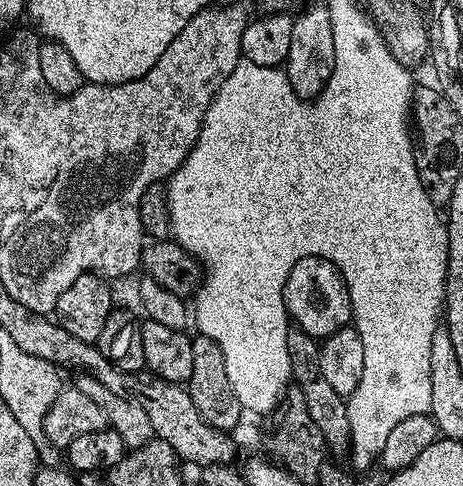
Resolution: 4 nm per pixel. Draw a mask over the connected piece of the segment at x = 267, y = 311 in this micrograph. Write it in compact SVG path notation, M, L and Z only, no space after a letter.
M374 19L336 20L333 22L335 38L335 66L331 78L321 95L312 100L302 100L295 94L287 74L280 68L256 65L242 58L235 70L221 85L209 109L201 122L193 148L187 158L173 171L167 181L169 197L169 230L172 239L182 248L186 248L194 258L203 265L203 279L191 300L191 314L196 331L215 341L224 356L224 369L228 382L235 392L244 411L255 414L270 415L284 396L291 382L287 336L291 329L291 321L285 311L285 283L287 274L303 257L321 257L330 261L344 278L351 298L352 325L363 347L363 373L359 378L359 386L348 399L353 401L353 422L367 422L367 450L381 453L388 435L395 430L398 422L413 417L415 414L427 414L431 404L431 338L439 326L439 319L444 307L447 232L438 207L430 200L426 188L419 181L417 163L414 160L414 141L411 139L411 101L415 81L409 77L410 69L397 61L395 54L389 49L389 42L375 26Z

